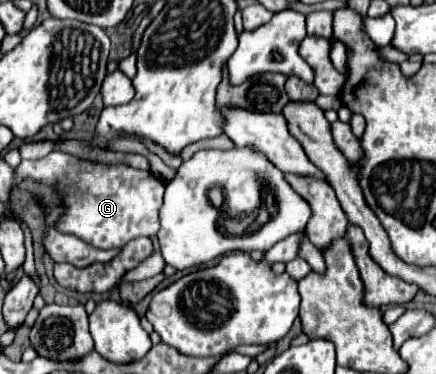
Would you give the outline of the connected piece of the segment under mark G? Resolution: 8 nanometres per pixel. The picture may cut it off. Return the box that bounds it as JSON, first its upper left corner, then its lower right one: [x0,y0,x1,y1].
[17,150,165,248]

